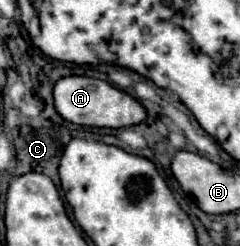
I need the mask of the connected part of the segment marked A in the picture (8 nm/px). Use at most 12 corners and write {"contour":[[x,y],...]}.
{"contour":[[86,76],[54,84],[54,108],[72,124],[126,128],[146,110]]}

